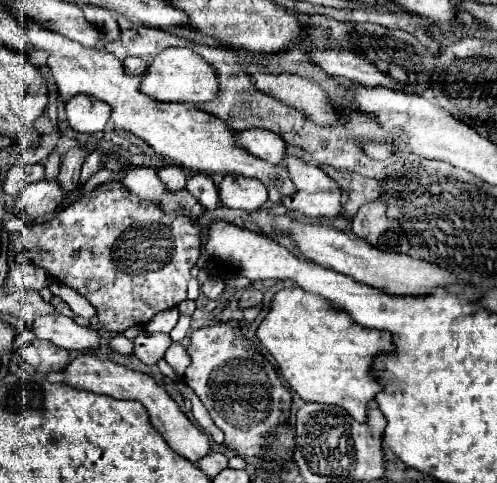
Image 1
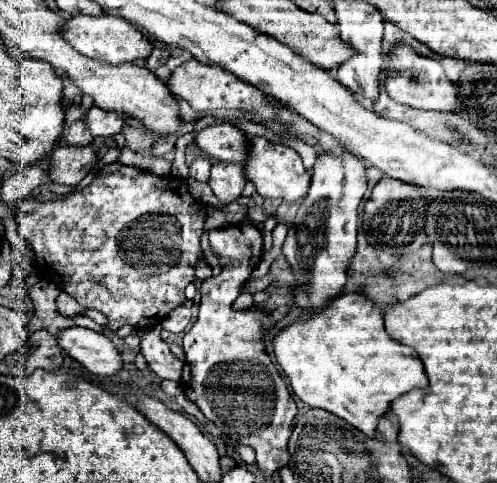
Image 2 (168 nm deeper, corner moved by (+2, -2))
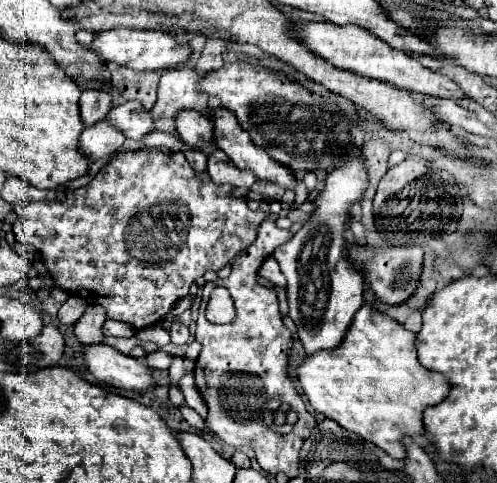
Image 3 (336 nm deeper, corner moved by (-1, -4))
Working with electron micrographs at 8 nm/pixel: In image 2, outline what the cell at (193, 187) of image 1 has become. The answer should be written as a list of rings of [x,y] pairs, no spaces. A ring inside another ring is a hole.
[[[196,158],[192,164],[190,164],[190,176],[198,182],[208,182],[210,180],[210,168],[212,168],[212,162],[206,160],[206,158]]]

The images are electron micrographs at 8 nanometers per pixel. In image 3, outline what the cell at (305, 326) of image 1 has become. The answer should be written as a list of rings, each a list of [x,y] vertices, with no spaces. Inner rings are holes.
[[[363,304],[363,310],[355,314],[355,322],[347,330],[347,336],[343,338],[339,348],[331,352],[317,352],[315,356],[307,356],[303,364],[297,368],[297,376],[315,412],[335,420],[347,432],[355,432],[363,440],[373,442],[377,448],[385,450],[395,460],[405,458],[405,446],[403,446],[405,436],[413,438],[425,434],[425,424],[423,424],[425,408],[443,402],[449,396],[449,388],[451,388],[451,384],[443,378],[443,374],[429,372],[419,364],[417,350],[415,350],[415,334],[405,330],[393,318],[377,312],[369,304]]]

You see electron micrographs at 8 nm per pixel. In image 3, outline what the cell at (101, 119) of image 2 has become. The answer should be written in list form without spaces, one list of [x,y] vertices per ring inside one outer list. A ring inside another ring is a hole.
[[[137,100],[115,106],[109,112],[107,120],[111,124],[115,124],[125,134],[125,138],[131,138],[131,140],[141,140],[143,136],[147,136],[149,132],[155,130],[151,114]]]

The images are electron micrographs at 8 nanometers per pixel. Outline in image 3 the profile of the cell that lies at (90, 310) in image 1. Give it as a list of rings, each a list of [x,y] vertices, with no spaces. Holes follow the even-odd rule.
[[[107,318],[107,320],[103,322],[101,332],[103,332],[105,336],[115,336],[115,338],[131,338],[131,336],[135,334],[135,328],[133,328],[131,324],[127,324],[127,322],[117,322],[117,320]]]

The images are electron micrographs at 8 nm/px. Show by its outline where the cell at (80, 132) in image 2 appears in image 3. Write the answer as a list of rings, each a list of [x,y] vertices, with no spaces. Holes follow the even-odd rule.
[[[85,90],[81,94],[81,118],[83,124],[95,124],[103,120],[111,110],[111,96],[105,90]]]

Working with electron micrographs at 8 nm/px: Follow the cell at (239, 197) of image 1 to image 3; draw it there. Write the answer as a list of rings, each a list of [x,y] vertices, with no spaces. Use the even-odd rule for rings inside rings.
[[[215,148],[213,152],[207,154],[207,170],[211,180],[219,182],[219,184],[233,184],[233,186],[247,186],[251,188],[255,182],[255,174],[247,172],[247,170],[239,170],[235,168],[235,164],[231,164],[231,160],[227,160],[225,152],[219,152],[219,148]]]

